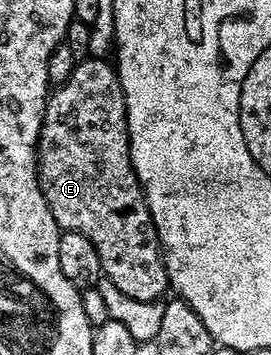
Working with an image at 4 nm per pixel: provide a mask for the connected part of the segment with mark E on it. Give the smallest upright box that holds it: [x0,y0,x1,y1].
[36,58,169,302]

